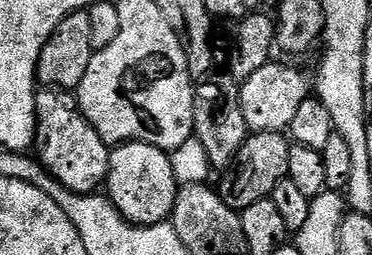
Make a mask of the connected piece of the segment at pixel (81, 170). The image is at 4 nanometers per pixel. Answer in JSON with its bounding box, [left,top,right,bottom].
[33,90,112,194]

